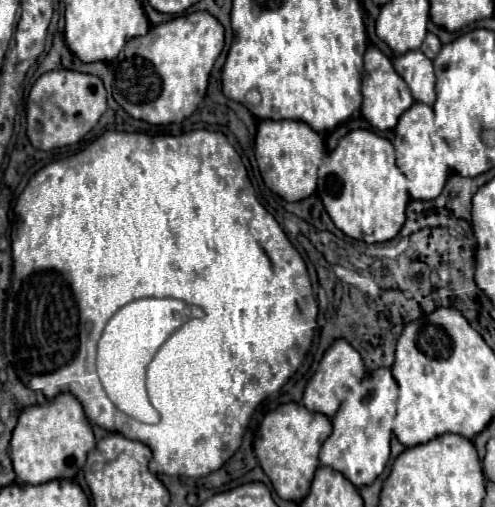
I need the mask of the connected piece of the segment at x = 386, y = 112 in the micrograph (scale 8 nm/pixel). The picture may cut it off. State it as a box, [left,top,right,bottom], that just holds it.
[362,46,414,130]

